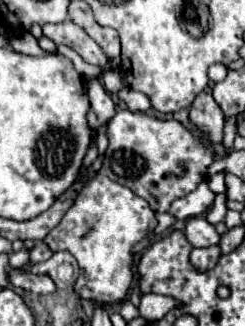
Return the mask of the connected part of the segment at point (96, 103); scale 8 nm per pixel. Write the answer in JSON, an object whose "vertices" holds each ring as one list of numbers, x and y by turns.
{"vertices":[[93,79,89,83,89,99,91,99,91,111,89,111,89,125,91,129,97,129,99,125,107,123,115,115,115,103,107,95,105,87,99,79]]}

